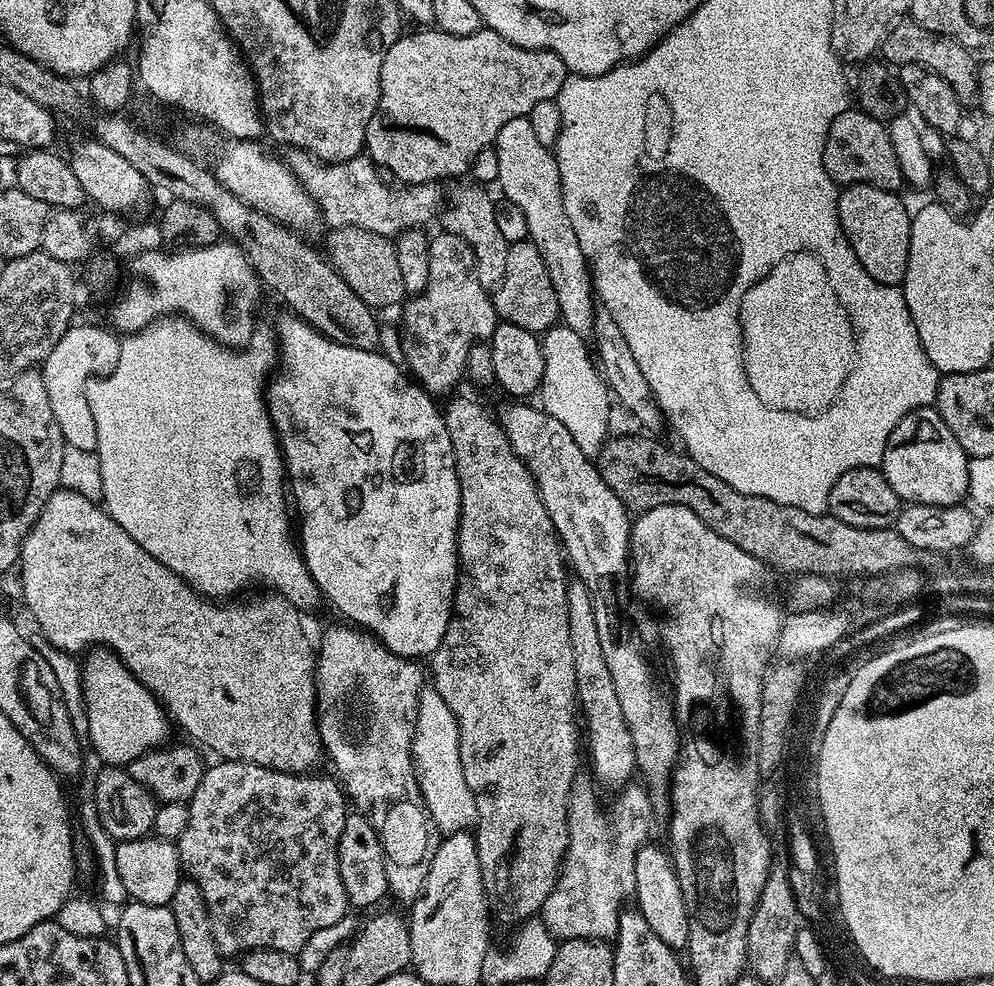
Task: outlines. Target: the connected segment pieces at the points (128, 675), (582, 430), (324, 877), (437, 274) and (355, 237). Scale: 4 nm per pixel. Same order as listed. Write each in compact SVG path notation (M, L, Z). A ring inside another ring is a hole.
M97 646L83 657L81 686L84 688L86 719L91 751L108 766L127 766L151 748L161 747L168 736L170 717L159 698L138 682L134 674L110 648Z
M563 324L553 325L541 337L543 346L543 382L541 407L565 426L574 442L590 457L599 455L607 440L612 398L595 364L587 341L581 333Z
M221 759L220 764L209 763L204 770L202 782L198 782L198 790L194 790L192 799L187 801L188 821L186 830L182 830L178 841L180 867L202 890L202 898L206 898L206 910L210 914L210 930L214 934L214 942L218 942L218 950L225 958L239 957L246 952L259 948L278 950L299 954L302 946L310 939L310 934L323 930L326 926L334 926L338 918L349 911L346 890L342 890L342 874L338 874L338 838L342 838L344 819L350 815L350 804L346 793L331 775L301 774L298 772L279 772L266 766L251 764L245 760Z
M437 231L437 236L431 237L430 246L430 282L426 282L426 290L422 290L418 295L411 297L403 305L404 324L402 332L412 341L404 344L404 358L406 368L414 377L415 383L419 384L425 392L433 397L447 397L452 387L459 380L465 379L466 354L470 354L470 348L481 342L491 341L494 330L498 323L496 308L492 305L492 297L489 289L478 282L478 270L476 269L476 259L472 253L472 248L465 240L458 238L458 234L453 232Z
M334 228L327 234L327 259L339 276L348 283L350 290L354 290L358 298L362 298L362 302L366 302L373 310L392 308L395 304L400 306L405 303L406 293L398 267L396 245L389 237L357 228Z

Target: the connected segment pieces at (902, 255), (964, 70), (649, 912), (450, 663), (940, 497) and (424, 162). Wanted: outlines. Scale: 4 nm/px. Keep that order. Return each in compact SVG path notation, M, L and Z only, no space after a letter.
M869 184L847 185L838 198L840 225L866 274L883 284L897 286L904 283L912 222L910 209L900 198L895 192L887 192Z
M908 18L903 22L893 24L888 36L884 39L882 56L892 66L917 64L923 68L929 68L934 74L938 74L938 78L946 78L946 82L954 86L954 94L958 94L961 104L965 106L976 104L978 60L972 57L975 55L969 48L953 36L943 36L934 30L926 30L915 20Z
M649 842L640 847L634 862L634 880L636 882L635 907L646 918L650 930L666 942L666 946L677 950L688 947L690 938L690 922L686 902L682 898L682 886L676 877L676 868L672 864L671 855L663 847L659 848L655 842Z
M460 396L457 400L449 399L446 407L443 409L444 421L446 422L446 434L450 434L450 446L454 450L454 462L456 463L456 473L458 474L458 486L460 487L460 529L456 535L456 554L458 557L458 568L464 576L468 579L468 584L464 582L456 585L456 598L454 601L454 611L452 620L446 626L446 634L442 638L442 642L438 646L438 650L432 653L430 663L432 663L432 672L430 668L430 680L434 685L438 694L442 694L442 702L446 702L446 706L450 706L450 710L454 714L454 718L458 722L458 734L460 735L460 757L462 758L462 774L466 774L466 786L470 786L470 790L476 795L476 823L474 825L474 835L476 838L476 849L478 850L478 862L482 870L482 882L484 883L484 891L488 893L491 903L496 904L508 916L513 916L516 922L523 922L529 918L535 917L540 909L544 907L546 898L550 898L550 894L556 885L556 879L560 877L560 866L564 862L564 855L568 849L568 799L570 798L570 790L572 783L576 780L578 769L576 763L582 760L582 740L576 737L576 724L578 728L578 701L576 698L576 675L574 674L574 653L570 651L570 618L566 610L566 590L568 589L568 580L564 576L564 568L566 572L566 560L562 555L562 545L560 537L556 535L554 530L554 522L550 522L550 514L546 514L546 506L542 502L542 498L536 489L536 480L530 474L530 470L522 462L520 456L514 454L514 450L510 446L510 442L506 438L506 434L500 429L497 417L492 416L479 404L476 400L467 400L466 397Z
M921 407L906 414L890 434L882 471L901 501L941 508L961 503L967 497L969 459L935 407Z
M481 27L479 32L466 34L465 36L446 34L439 30L412 31L416 32L410 33L409 36L408 33L401 35L400 39L394 42L394 46L390 46L390 50L382 62L380 104L376 107L376 116L370 118L370 126L366 126L366 138L364 139L364 147L368 159L381 169L387 170L389 168L400 179L397 181L404 186L445 182L444 180L450 179L451 176L460 176L463 172L465 175L471 169L474 157L478 155L478 150L495 145L498 138L498 130L502 130L502 126L506 126L506 122L510 122L514 118L528 117L530 110L534 110L534 106L538 106L538 102L555 100L562 90L562 82L566 82L566 78L570 75L568 67L564 65L562 58L558 58L558 54L547 52L541 48L514 46L514 42L502 38L502 34L492 31L490 28Z

